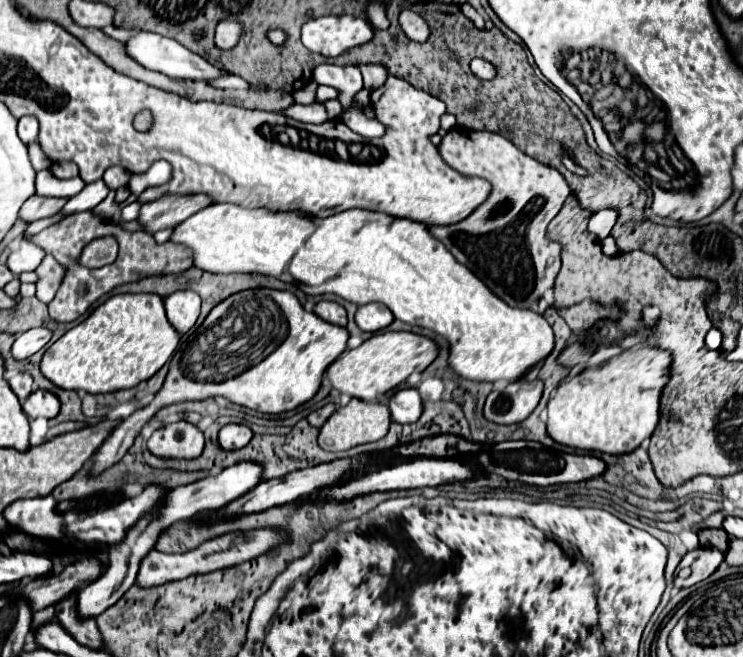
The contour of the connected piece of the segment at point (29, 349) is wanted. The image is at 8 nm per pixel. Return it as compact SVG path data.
M34 327L24 333L20 333L12 345L12 357L14 359L26 359L34 355L36 351L44 349L52 337L52 331L46 327Z

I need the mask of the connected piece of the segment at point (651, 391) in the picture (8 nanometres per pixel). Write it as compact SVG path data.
M642 347L634 353L624 351L622 355L606 361L596 371L582 371L570 381L562 381L554 397L548 401L548 435L566 447L600 451L610 455L632 453L644 439L650 439L658 423L658 403L662 387L668 381L670 355L656 347Z

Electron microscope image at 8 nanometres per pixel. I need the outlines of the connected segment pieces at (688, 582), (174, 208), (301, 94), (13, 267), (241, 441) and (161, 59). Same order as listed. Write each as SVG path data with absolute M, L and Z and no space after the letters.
M694 549L684 555L674 573L674 587L684 589L708 579L718 565L724 561L724 555L718 549Z
M162 197L162 201L150 201L140 207L138 223L150 235L160 229L170 229L182 223L186 217L210 205L208 197Z
M312 81L312 83L306 85L304 89L296 91L296 93L294 93L294 101L296 101L296 103L304 103L304 105L306 105L306 103L312 103L312 101L316 99L316 87L318 87L318 85Z
M22 239L18 249L12 251L8 257L8 269L14 275L20 275L22 271L34 271L42 259L44 259L44 251L40 247L24 247L24 239Z
M228 423L228 425L220 431L218 439L220 439L220 447L230 451L230 449L240 449L240 447L248 445L248 441L252 439L252 435L254 435L252 429L246 427L246 425Z
M140 33L136 37L132 37L128 43L126 43L126 49L130 53L130 57L134 57L136 61L140 61L140 65L144 65L146 69L152 69L152 71L158 71L158 73L164 73L168 77L174 77L174 79L194 79L194 81L212 81L212 79L218 79L218 77L224 77L228 75L224 69L218 69L214 65L210 65L204 57L192 53L190 49L186 49L184 45L180 45L178 41L170 39L170 37L162 37L158 33Z

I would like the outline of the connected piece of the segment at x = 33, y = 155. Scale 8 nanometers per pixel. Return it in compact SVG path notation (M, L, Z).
M32 143L32 145L28 147L28 155L30 155L30 163L32 163L32 167L34 167L36 171L46 169L46 167L52 165L50 161L46 161L46 155L38 149L38 143Z

